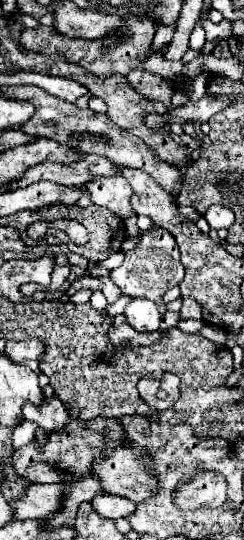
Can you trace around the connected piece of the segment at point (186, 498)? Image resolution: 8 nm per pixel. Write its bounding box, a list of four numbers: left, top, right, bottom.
[173,470,227,509]

